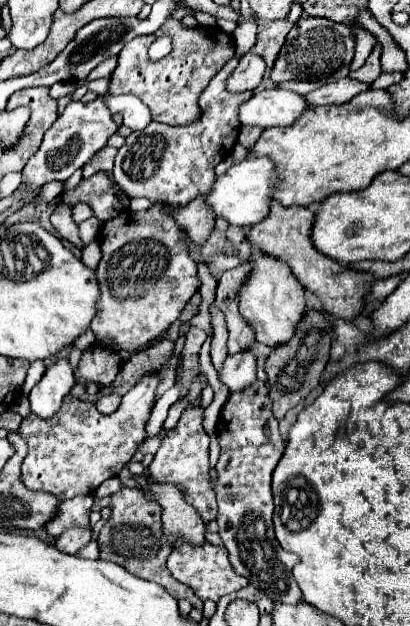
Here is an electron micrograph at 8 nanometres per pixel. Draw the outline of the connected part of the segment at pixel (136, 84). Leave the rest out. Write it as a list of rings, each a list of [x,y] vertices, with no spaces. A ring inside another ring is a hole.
[[[170,16],[162,24],[162,28],[158,28],[154,34],[138,36],[124,46],[124,50],[118,56],[118,66],[112,74],[110,94],[138,96],[150,108],[152,118],[156,122],[164,122],[172,126],[190,124],[200,116],[198,96],[214,78],[214,74],[234,56],[234,48],[236,48],[234,38],[222,32],[218,26],[188,28],[180,20]],[[164,34],[172,38],[174,50],[166,58],[152,62],[148,58],[148,48],[158,36],[164,36]]]

